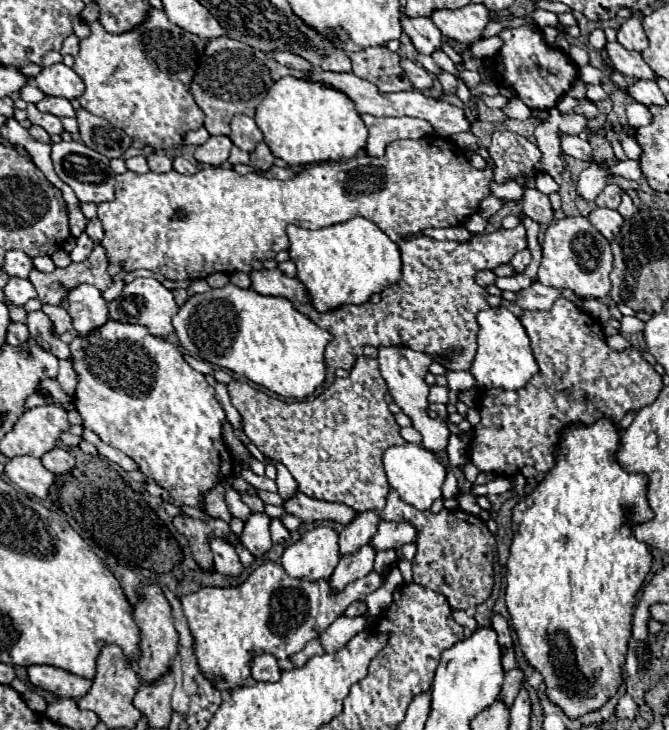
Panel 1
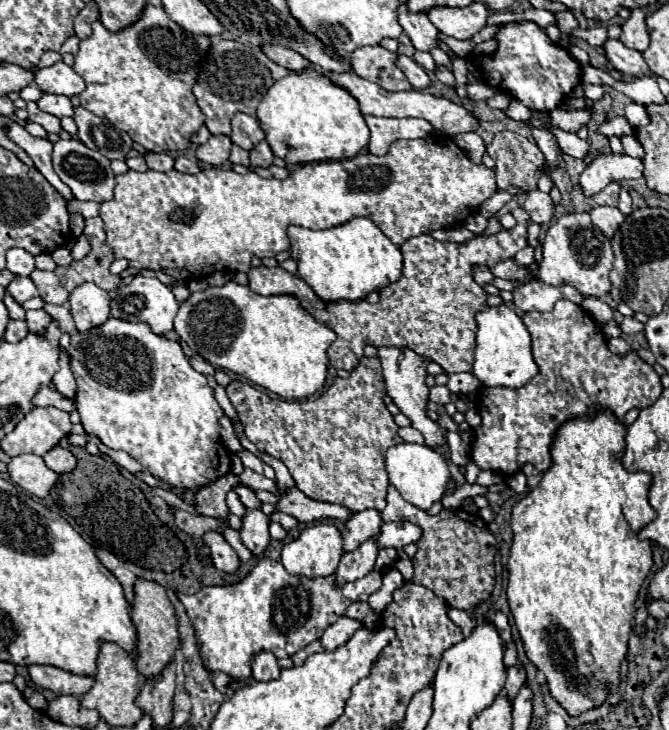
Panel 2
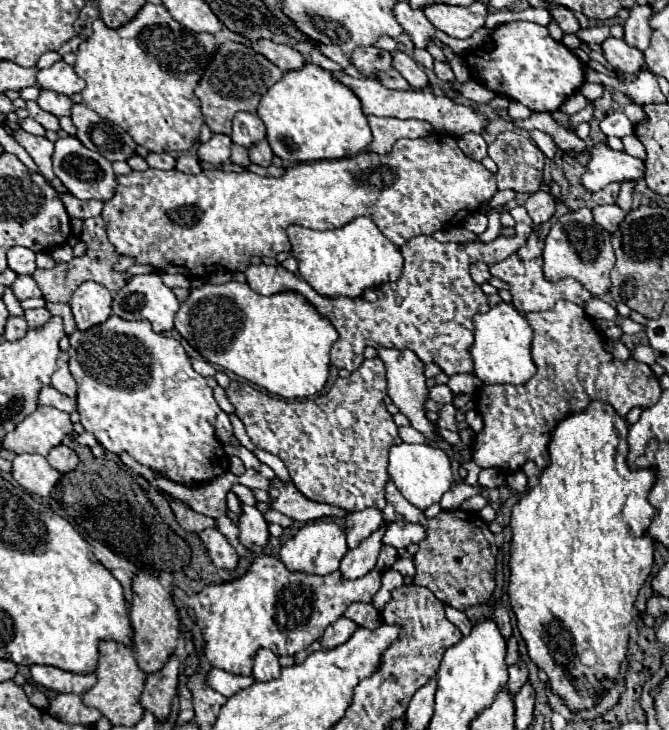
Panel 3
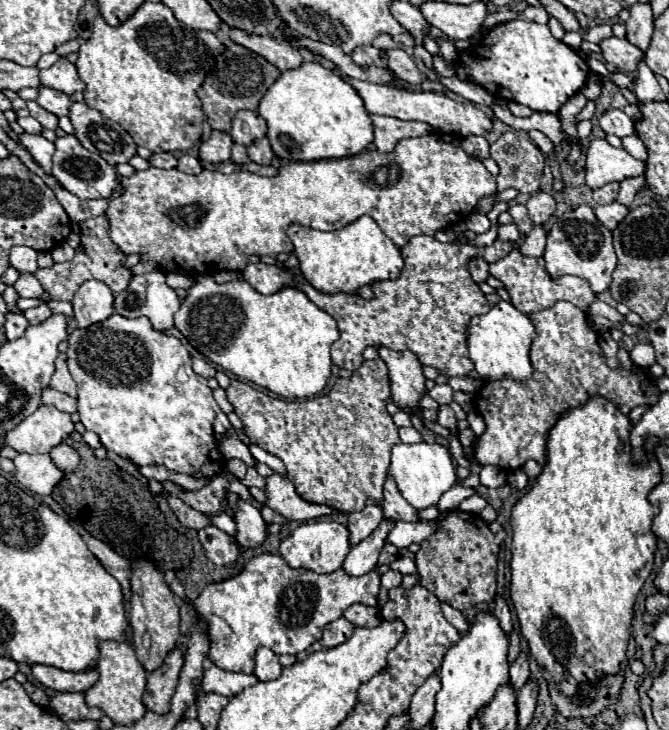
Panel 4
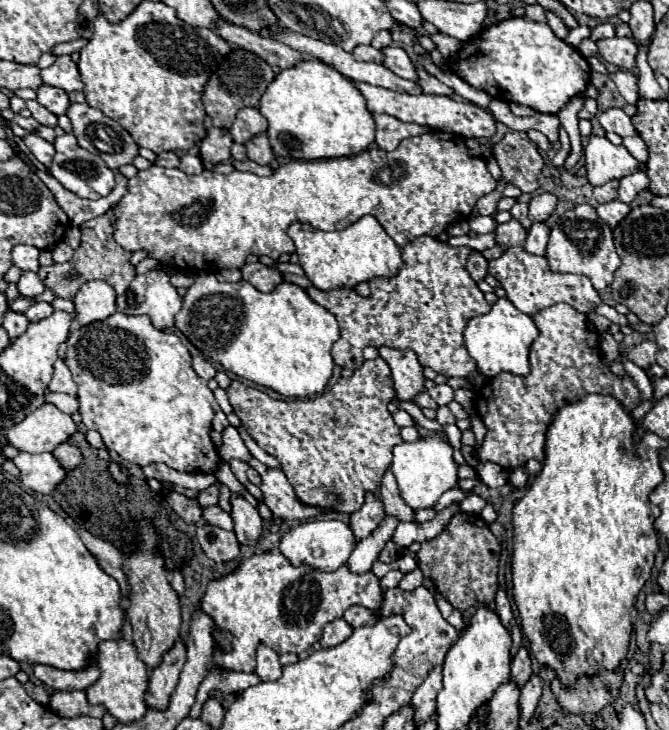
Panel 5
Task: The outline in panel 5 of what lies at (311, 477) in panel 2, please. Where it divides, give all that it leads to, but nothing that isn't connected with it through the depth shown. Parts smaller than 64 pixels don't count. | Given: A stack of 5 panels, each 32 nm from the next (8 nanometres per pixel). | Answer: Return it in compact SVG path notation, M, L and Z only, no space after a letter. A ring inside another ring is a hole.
M382 358L366 360L350 378L340 378L326 394L308 400L272 398L240 380L232 380L226 394L234 406L234 414L242 420L242 426L252 440L280 460L286 478L304 504L352 514L362 508L368 492L380 498L380 482L392 462L392 448L402 442L400 428L394 424L392 414L386 408L394 400L394 388L390 368Z

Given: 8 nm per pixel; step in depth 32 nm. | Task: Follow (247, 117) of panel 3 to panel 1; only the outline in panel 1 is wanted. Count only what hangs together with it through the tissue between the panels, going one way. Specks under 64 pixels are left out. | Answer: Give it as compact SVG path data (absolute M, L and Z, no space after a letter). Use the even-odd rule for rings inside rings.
M236 114L236 116L232 118L232 122L230 122L230 128L232 128L230 140L232 140L240 150L244 150L244 152L248 152L248 154L256 148L258 142L262 142L262 132L258 130L254 118L250 118L250 116L240 116L240 114Z

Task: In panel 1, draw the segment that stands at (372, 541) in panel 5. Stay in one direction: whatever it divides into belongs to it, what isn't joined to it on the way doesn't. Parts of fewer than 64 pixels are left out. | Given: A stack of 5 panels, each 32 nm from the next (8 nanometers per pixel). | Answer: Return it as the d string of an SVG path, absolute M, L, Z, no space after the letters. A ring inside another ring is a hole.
M370 544L360 548L354 556L342 556L336 570L332 572L332 576L328 580L330 590L332 592L342 592L356 578L364 578L368 572L372 572L374 556L376 556L376 552Z

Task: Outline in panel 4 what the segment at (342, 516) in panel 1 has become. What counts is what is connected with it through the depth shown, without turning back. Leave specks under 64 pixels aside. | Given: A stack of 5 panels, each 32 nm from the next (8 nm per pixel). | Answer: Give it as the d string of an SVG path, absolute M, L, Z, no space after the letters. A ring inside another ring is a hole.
M272 474L270 478L266 478L264 492L268 496L266 506L272 508L274 512L286 516L288 520L306 522L306 520L314 520L314 518L338 512L338 510L334 510L330 506L314 504L314 502L304 500L302 496L298 496L294 484L288 478L280 476L280 474Z

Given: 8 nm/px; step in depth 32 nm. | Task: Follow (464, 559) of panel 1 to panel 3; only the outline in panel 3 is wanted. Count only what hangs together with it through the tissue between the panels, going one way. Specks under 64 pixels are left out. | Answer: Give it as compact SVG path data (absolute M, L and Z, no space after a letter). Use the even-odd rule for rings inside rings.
M388 482L386 486L386 508L382 510L386 522L406 520L416 522L426 528L426 538L420 542L420 550L414 554L414 582L426 586L440 598L444 604L456 610L468 610L476 604L484 604L492 598L494 592L494 568L498 546L494 534L488 530L488 524L480 518L478 512L466 510L442 510L434 518L426 518L422 510L412 506L398 488Z

